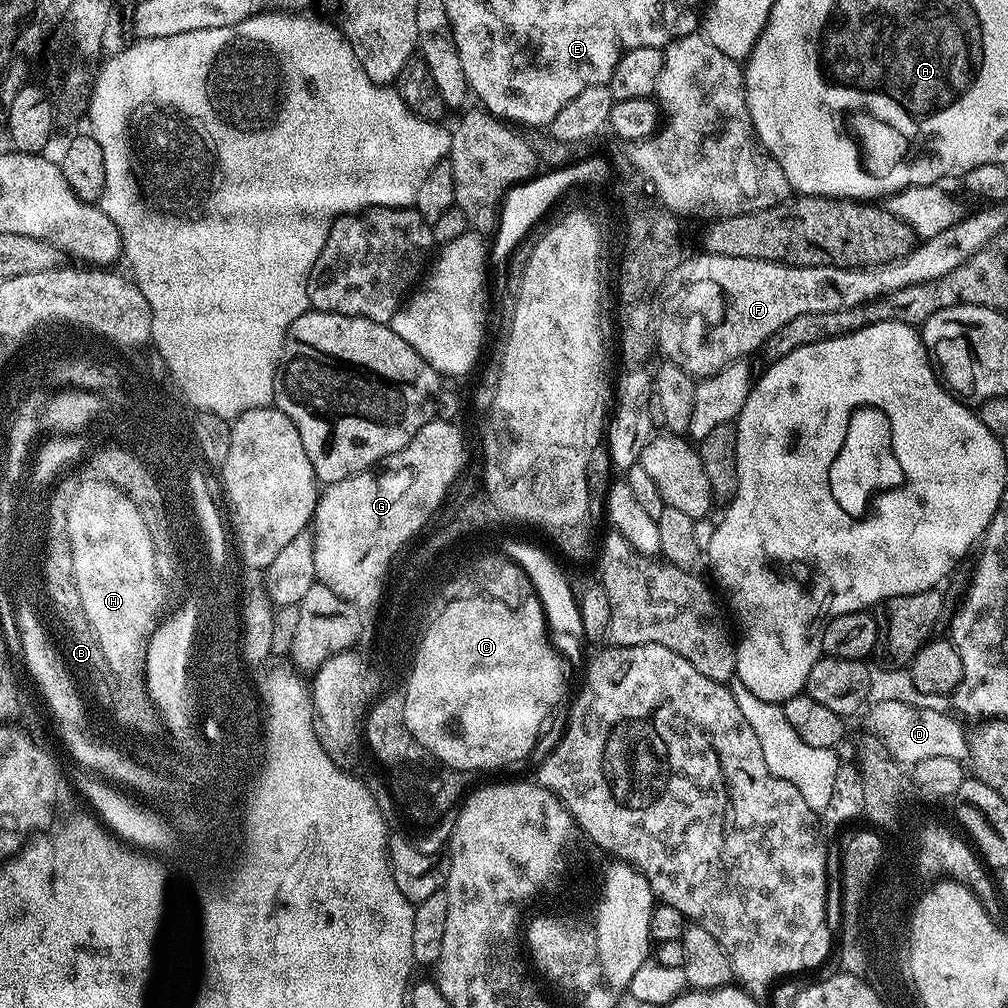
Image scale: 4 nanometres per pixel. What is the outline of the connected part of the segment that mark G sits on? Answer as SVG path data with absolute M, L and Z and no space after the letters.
M433 418L429 424L422 426L422 430L418 430L418 434L414 434L414 438L410 438L410 442L402 450L398 450L393 456L387 456L380 461L379 465L367 472L359 472L350 478L342 478L342 482L334 482L327 485L319 493L316 502L316 511L314 519L310 525L312 533L312 549L314 550L314 570L319 583L333 591L338 598L345 600L348 604L353 604L357 610L365 610L364 608L372 608L376 603L380 604L382 597L379 595L381 572L385 572L386 568L394 563L398 556L401 555L402 549L411 541L411 536L415 532L423 533L425 531L424 523L428 519L435 517L441 511L440 503L444 500L444 495L452 488L452 483L460 476L460 471L464 468L464 436L460 433L459 423L451 420L438 420Z

